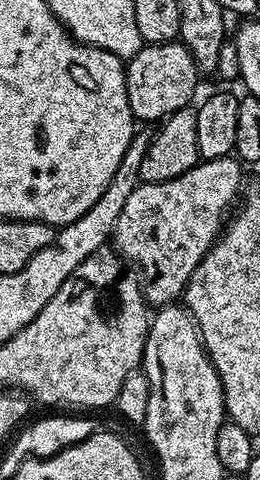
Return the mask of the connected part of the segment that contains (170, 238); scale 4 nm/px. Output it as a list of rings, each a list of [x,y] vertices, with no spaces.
[[[234,155],[200,160],[189,170],[185,170],[185,174],[172,180],[156,184],[140,183],[139,187],[133,190],[133,194],[125,198],[121,218],[117,218],[113,247],[124,261],[130,262],[137,269],[143,286],[143,298],[152,309],[158,310],[174,305],[182,297],[193,270],[197,270],[205,254],[218,240],[229,213],[236,207],[244,191],[243,169],[244,165]]]

